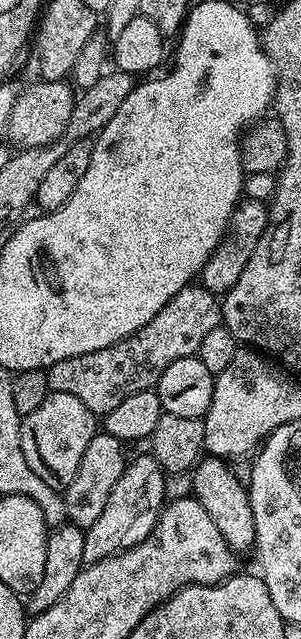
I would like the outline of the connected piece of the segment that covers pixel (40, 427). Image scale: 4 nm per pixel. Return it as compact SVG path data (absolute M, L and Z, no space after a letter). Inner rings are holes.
M49 391L46 402L34 410L34 414L23 417L20 421L22 434L22 454L26 454L26 462L42 482L58 489L66 489L74 482L74 474L78 474L78 462L82 462L82 454L86 454L86 446L90 446L90 438L98 431L97 417L74 394L58 394Z

